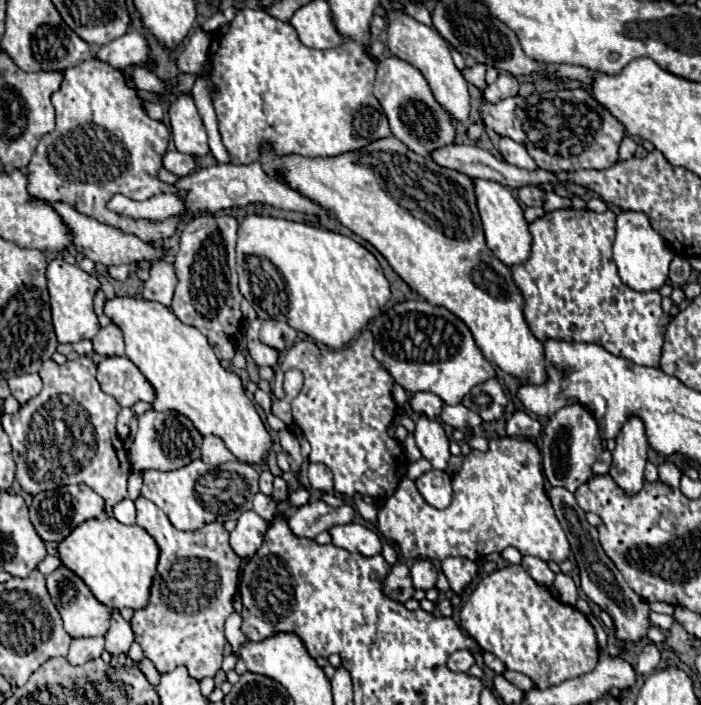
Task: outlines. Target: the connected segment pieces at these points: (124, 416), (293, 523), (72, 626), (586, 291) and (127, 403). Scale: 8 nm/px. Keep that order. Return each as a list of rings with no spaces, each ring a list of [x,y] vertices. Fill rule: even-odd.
[[[122,409],[120,411],[120,415],[118,415],[118,435],[120,437],[126,437],[128,435],[128,425],[130,425],[130,421],[132,421],[132,417],[134,417],[134,413],[132,413],[132,409]]]
[[[310,501],[300,507],[292,517],[288,517],[288,527],[296,537],[314,539],[318,533],[330,529],[332,525],[346,525],[354,517],[354,507],[344,503],[342,507],[330,507],[324,501]]]
[[[60,565],[54,573],[46,575],[46,587],[48,587],[48,593],[50,593],[56,609],[62,615],[64,629],[72,637],[96,637],[96,635],[104,635],[108,631],[110,613],[108,613],[106,605],[102,605],[92,595],[92,591],[86,587],[86,583],[74,571],[70,571],[66,565]]]
[[[558,209],[558,211],[550,211],[546,213],[544,217],[536,219],[534,223],[530,223],[530,233],[532,233],[532,253],[530,253],[530,259],[524,263],[524,265],[518,265],[518,267],[512,267],[512,279],[516,283],[516,287],[520,289],[520,293],[524,295],[524,317],[526,317],[526,323],[530,327],[530,331],[536,335],[536,339],[540,341],[546,341],[550,337],[554,339],[566,339],[566,341],[586,341],[586,343],[598,343],[602,345],[606,351],[610,351],[612,355],[618,355],[618,357],[624,357],[624,359],[630,359],[632,363],[636,365],[644,365],[644,367],[658,367],[660,365],[660,355],[662,355],[662,345],[664,345],[664,331],[668,329],[668,323],[672,321],[672,315],[670,313],[664,313],[660,303],[662,303],[662,297],[658,291],[646,291],[646,293],[640,293],[640,291],[632,291],[628,285],[622,283],[622,279],[618,277],[618,271],[616,271],[616,265],[612,263],[612,243],[614,243],[614,221],[616,221],[616,215],[612,211],[606,211],[606,213],[594,213],[590,209]]]
[[[104,357],[98,363],[98,383],[122,407],[134,407],[136,401],[154,403],[154,387],[128,357]]]

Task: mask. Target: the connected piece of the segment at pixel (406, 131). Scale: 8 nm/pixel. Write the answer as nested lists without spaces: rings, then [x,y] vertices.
[[[388,57],[380,61],[374,83],[374,97],[380,101],[390,121],[392,135],[402,141],[410,151],[422,157],[432,157],[432,151],[436,151],[436,147],[448,147],[448,143],[454,143],[454,119],[434,99],[424,75],[410,63],[398,57]]]

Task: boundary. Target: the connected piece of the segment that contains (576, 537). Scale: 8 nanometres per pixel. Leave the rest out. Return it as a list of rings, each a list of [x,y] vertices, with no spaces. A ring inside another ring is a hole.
[[[552,487],[548,497],[552,501],[552,507],[556,511],[556,517],[562,525],[562,529],[568,535],[572,553],[576,557],[576,563],[580,569],[580,579],[582,579],[582,591],[586,593],[586,597],[590,601],[594,601],[596,605],[606,609],[606,613],[612,617],[614,627],[616,627],[616,639],[622,643],[628,643],[628,645],[636,645],[638,641],[642,641],[646,637],[648,629],[652,627],[652,623],[648,619],[648,615],[650,615],[648,603],[628,587],[628,583],[624,581],[620,571],[608,559],[608,555],[604,553],[604,549],[598,543],[596,527],[588,525],[586,513],[576,503],[574,493],[570,493],[568,489],[562,489],[562,487]]]

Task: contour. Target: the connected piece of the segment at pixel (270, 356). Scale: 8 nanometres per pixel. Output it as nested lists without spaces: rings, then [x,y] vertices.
[[[256,319],[248,329],[246,329],[246,341],[248,341],[248,353],[250,357],[256,361],[258,367],[262,365],[270,365],[274,367],[278,363],[278,351],[264,345],[260,339],[258,339],[258,331],[260,331],[260,321]]]

